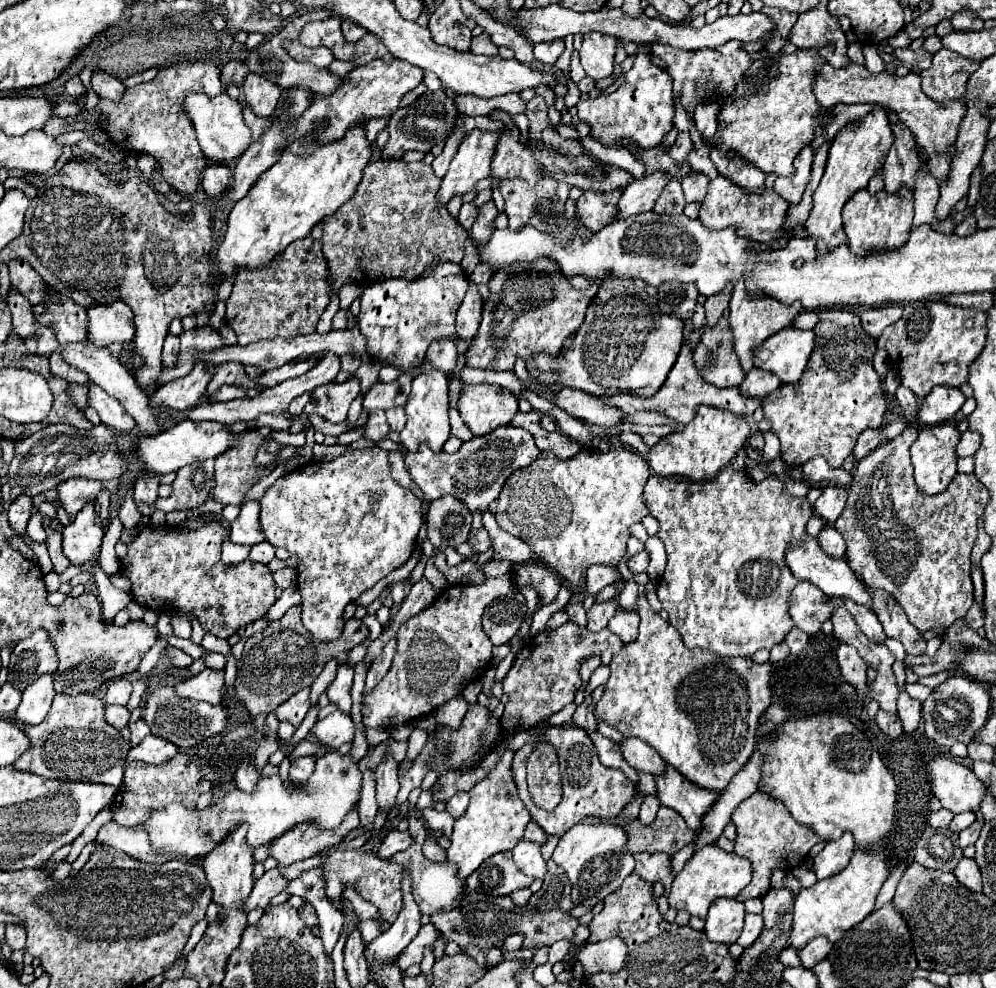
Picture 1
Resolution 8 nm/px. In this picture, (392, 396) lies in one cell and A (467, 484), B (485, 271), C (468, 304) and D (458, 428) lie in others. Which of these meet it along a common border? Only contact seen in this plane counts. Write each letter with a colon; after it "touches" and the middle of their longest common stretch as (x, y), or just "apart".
A: apart
B: apart
C: apart
D: apart

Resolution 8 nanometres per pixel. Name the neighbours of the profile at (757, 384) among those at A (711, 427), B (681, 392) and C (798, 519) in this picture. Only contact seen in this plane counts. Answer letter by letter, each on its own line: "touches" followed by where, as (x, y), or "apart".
A: apart
B: touches (749, 396)
C: apart

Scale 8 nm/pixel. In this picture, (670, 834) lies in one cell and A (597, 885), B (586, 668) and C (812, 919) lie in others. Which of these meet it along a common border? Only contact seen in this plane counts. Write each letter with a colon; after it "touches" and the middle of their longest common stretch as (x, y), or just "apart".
A: touches (626, 840)
B: apart
C: apart

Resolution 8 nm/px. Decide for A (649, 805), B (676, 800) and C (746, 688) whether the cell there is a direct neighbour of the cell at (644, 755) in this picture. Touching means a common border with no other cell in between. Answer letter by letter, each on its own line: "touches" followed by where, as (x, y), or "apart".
A: apart
B: touches (661, 772)
C: touches (648, 745)

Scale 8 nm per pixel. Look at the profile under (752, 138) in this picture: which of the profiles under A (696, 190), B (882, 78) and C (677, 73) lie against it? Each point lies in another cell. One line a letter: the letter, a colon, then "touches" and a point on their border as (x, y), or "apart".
A: apart
B: touches (814, 92)
C: touches (738, 84)

